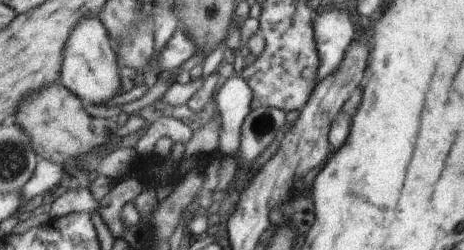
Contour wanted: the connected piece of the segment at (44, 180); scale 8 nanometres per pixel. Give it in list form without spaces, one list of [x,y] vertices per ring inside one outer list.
[[[38,154],[38,167],[34,177],[22,187],[24,199],[30,201],[33,197],[39,194],[45,194],[45,191],[51,191],[55,184],[58,184],[62,177],[68,172],[70,168],[63,167],[62,164],[48,161]]]

